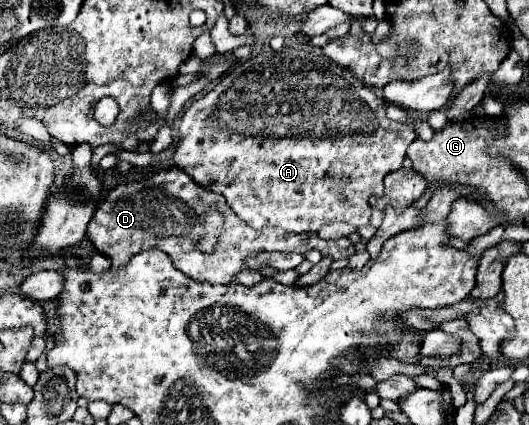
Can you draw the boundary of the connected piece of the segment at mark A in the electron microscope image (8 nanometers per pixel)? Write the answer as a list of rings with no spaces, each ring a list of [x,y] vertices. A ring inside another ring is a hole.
[[[282,48],[280,52],[270,50],[240,62],[208,94],[204,94],[202,98],[190,104],[190,108],[182,114],[180,128],[178,128],[178,146],[170,158],[170,164],[182,168],[206,190],[220,192],[226,198],[232,212],[240,220],[244,220],[248,226],[254,226],[254,228],[278,226],[278,228],[294,230],[294,232],[318,232],[324,222],[338,220],[358,228],[370,222],[370,208],[368,208],[370,196],[382,194],[384,176],[402,166],[402,160],[406,158],[406,148],[410,146],[410,142],[414,142],[414,136],[416,132],[410,124],[398,124],[386,116],[386,102],[376,92],[372,92],[364,84],[358,84],[348,70],[342,70],[338,64],[328,60],[320,48],[312,48],[312,50]]]

